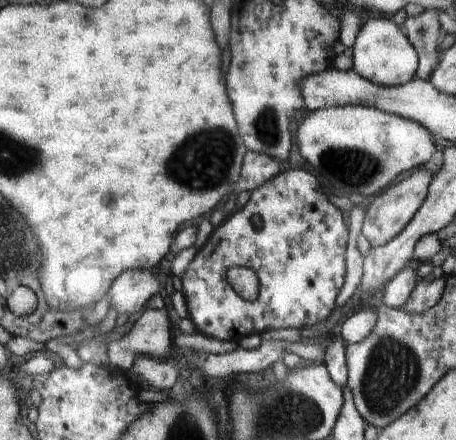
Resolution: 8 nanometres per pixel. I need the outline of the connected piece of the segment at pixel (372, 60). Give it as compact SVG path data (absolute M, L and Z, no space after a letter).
M384 18L368 19L360 28L352 50L353 69L362 78L384 87L397 87L416 77L418 57L416 50L396 23Z

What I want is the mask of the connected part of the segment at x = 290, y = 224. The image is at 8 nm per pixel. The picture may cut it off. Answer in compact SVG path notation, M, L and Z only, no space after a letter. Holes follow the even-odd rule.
M285 168L283 171L280 171L278 176L274 176L274 178L267 180L262 186L255 188L251 192L247 204L237 210L236 214L230 216L230 218L228 218L224 224L220 224L218 228L213 228L206 244L204 244L201 249L197 250L198 252L194 255L183 276L177 279L178 288L183 292L188 314L190 314L191 321L196 325L197 332L210 338L216 338L216 340L239 340L243 336L250 336L254 333L260 335L261 332L265 330L282 330L285 328L293 328L296 330L310 327L322 322L322 320L326 320L334 311L334 308L336 308L336 296L338 296L340 290L342 290L342 286L344 286L344 277L346 276L344 252L346 246L348 246L348 234L350 234L350 232L348 232L348 226L344 224L342 211L334 204L330 203L314 175L303 168ZM234 266L255 266L257 269L261 269L258 296L253 302L240 297L238 293L234 291L230 283L228 283L226 274L228 274L228 270L234 268Z

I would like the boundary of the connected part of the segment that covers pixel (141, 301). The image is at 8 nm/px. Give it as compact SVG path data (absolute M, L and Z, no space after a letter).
M154 268L126 271L109 291L112 308L119 314L136 314L147 306L148 300L159 293L160 277Z

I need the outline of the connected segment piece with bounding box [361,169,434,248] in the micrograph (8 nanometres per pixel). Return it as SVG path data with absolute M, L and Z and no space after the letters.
M418 169L405 180L389 185L385 190L375 195L375 200L365 209L365 218L361 234L368 240L371 248L384 246L392 240L414 218L414 214L422 206L426 198L430 182L434 174L426 169Z

